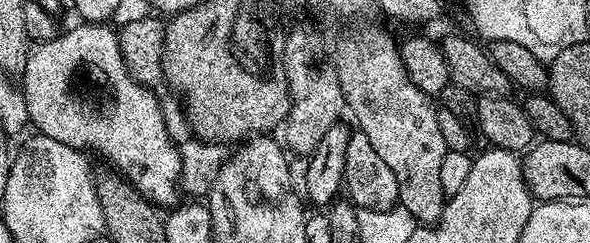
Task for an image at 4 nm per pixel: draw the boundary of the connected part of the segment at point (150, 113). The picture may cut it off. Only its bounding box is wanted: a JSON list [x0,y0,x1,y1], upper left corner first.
[20,23,182,207]

